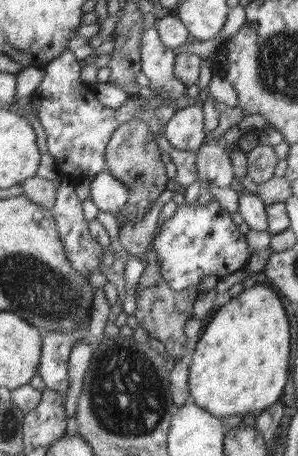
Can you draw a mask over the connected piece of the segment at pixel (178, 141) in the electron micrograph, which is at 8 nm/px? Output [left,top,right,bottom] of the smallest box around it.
[162,104,206,152]

